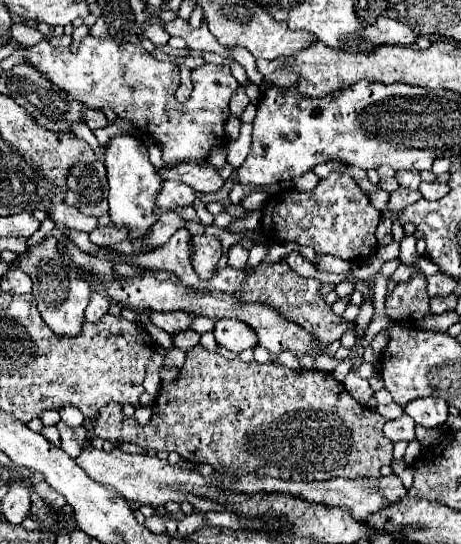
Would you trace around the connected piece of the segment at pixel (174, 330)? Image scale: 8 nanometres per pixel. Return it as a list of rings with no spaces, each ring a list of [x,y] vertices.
[[[153,311],[151,313],[151,321],[161,327],[163,331],[167,331],[169,335],[179,335],[185,329],[191,327],[191,315],[187,311],[169,311],[169,313],[159,313]]]

